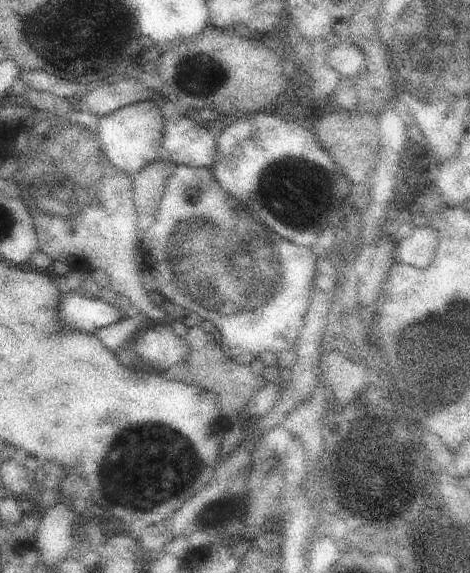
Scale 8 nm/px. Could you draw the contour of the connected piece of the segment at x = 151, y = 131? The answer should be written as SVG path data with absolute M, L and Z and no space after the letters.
M142 101L132 103L128 107L122 107L114 111L112 115L100 117L98 121L98 135L102 143L102 151L112 167L126 175L136 175L146 165L154 163L162 155L162 139L164 139L164 113L162 107L158 107L154 101Z

